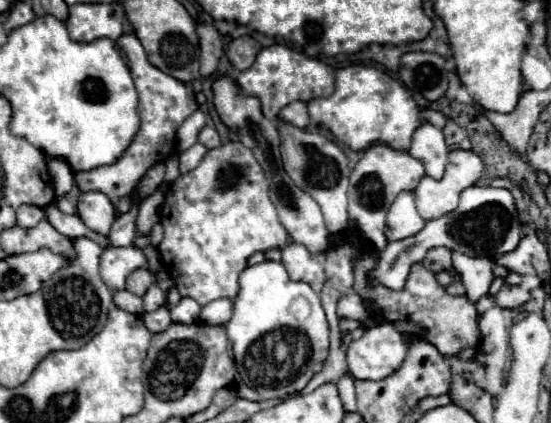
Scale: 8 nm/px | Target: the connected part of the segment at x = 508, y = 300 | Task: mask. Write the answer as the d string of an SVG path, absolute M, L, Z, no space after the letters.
M503 285L495 295L495 303L505 309L517 309L529 301L529 291L521 285Z

